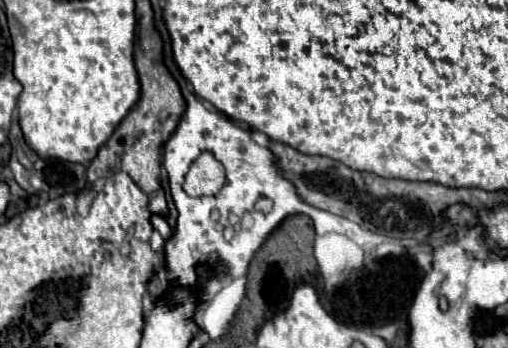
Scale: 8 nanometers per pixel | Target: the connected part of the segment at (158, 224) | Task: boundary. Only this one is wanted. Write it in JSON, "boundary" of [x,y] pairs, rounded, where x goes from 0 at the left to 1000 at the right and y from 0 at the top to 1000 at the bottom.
{"boundary":[[[305,612],[305,618],[297,618],[297,647],[301,647],[301,658],[305,658],[305,664],[313,664],[313,670],[317,670],[317,681],[321,681],[321,687],[329,687],[329,681],[337,675],[337,652],[333,652],[333,647],[329,647],[329,635],[325,635],[321,624],[313,624],[309,612]]]}

